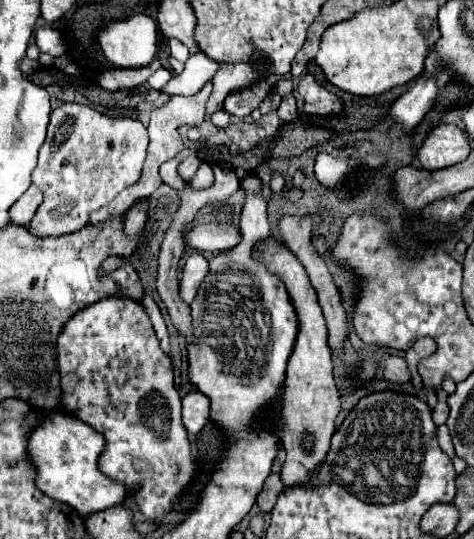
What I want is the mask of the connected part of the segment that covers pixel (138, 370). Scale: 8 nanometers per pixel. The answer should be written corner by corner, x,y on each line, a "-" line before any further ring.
113,295
77,311
59,333
57,365
61,375
61,405
105,437
99,471
125,485
127,495
137,503
147,519
167,515
179,493
195,477
197,461
191,453
191,441
181,421
181,397
175,389
171,359
159,347
151,319
141,303
131,297

